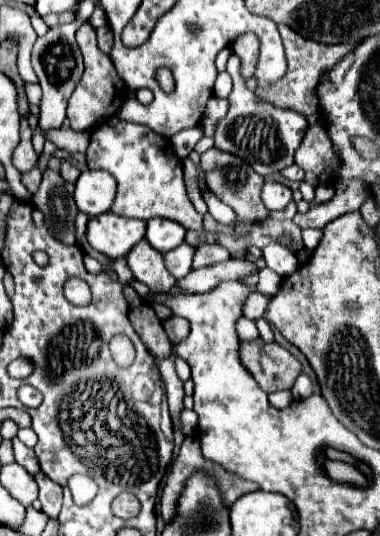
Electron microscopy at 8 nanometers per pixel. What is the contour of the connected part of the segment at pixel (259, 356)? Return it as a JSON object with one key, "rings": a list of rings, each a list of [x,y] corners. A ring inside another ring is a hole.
{"rings":[[[257,339],[251,343],[241,343],[241,361],[251,371],[251,375],[255,377],[255,381],[259,383],[259,387],[265,393],[291,389],[297,375],[301,373],[301,363],[287,349],[283,349],[277,343],[263,343],[263,339]]]}

